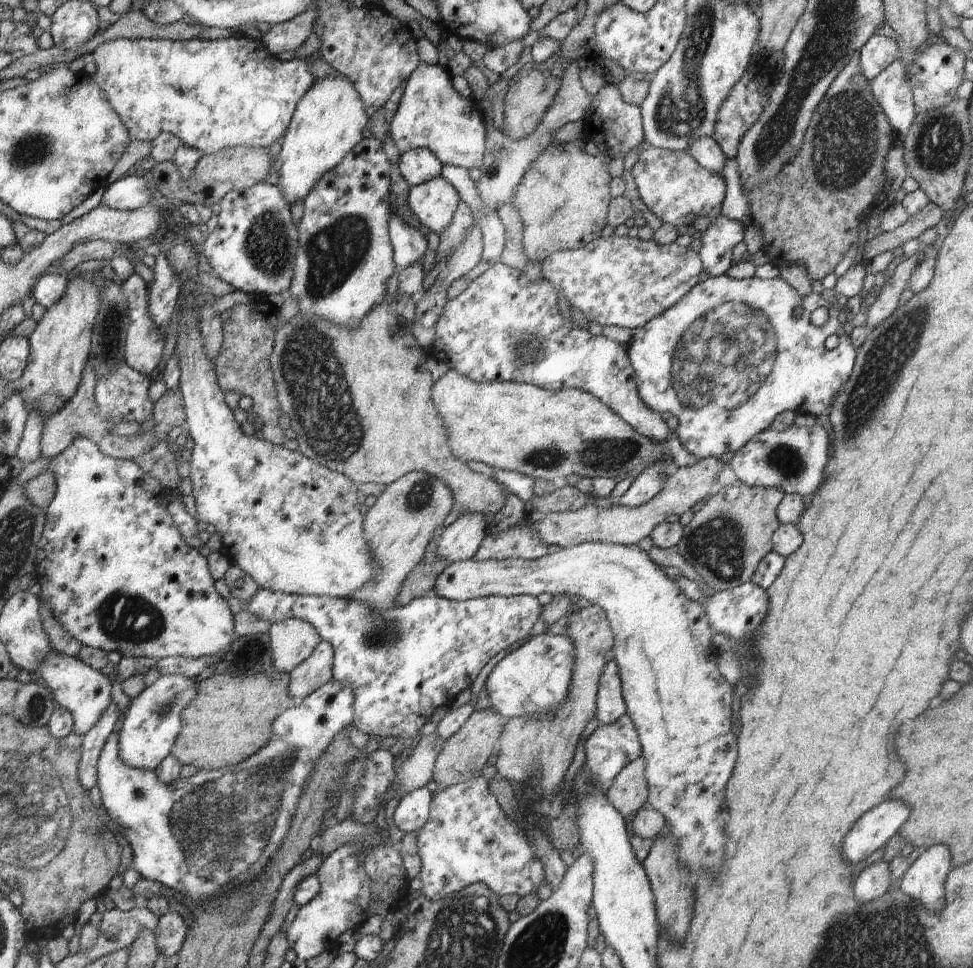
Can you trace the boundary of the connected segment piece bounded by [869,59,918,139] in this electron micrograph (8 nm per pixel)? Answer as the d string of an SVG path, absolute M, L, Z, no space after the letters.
M896 59L886 70L869 81L873 95L899 139L904 138L918 113L907 77L904 62Z

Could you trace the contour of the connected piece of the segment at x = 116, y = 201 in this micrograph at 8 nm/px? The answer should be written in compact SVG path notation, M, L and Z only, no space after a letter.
M130 175L126 176L126 178L119 178L111 185L108 184L106 192L103 194L101 204L117 211L135 211L155 199L157 194L153 194L149 189L152 189L152 187L154 186L148 176Z

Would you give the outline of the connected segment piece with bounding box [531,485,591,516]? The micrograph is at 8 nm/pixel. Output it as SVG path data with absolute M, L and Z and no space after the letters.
M566 485L565 487L556 489L550 495L532 497L531 503L534 510L539 510L539 516L544 516L546 513L576 511L590 501L590 498L576 487Z

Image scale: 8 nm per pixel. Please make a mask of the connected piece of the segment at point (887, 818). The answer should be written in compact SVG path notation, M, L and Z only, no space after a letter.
M888 800L872 808L856 822L844 840L844 858L858 864L898 834L910 815L910 808L900 800Z

